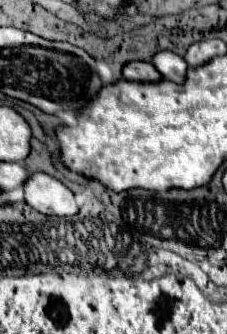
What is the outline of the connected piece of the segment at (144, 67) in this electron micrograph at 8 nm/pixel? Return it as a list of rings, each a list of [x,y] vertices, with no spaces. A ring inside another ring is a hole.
[[[129,62],[125,66],[125,80],[129,82],[161,82],[161,72],[151,62]]]

